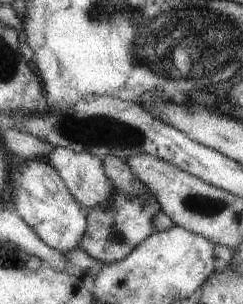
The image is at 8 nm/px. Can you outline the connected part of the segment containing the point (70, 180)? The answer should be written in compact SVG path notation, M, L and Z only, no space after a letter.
M54 147L43 159L58 173L68 192L84 210L109 205L115 191L101 165L101 158L86 151L75 153Z

